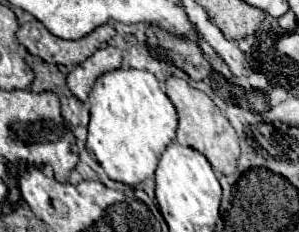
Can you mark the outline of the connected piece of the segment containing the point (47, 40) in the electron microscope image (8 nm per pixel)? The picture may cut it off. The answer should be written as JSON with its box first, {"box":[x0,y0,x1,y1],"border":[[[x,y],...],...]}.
{"box":[16,21,114,67],"border":[[[30,21],[24,23],[16,37],[18,41],[32,53],[44,59],[46,63],[60,63],[64,67],[76,67],[84,59],[88,59],[102,43],[114,37],[114,29],[110,25],[100,25],[86,37],[78,41],[66,41],[60,37],[54,37],[52,33],[46,31],[46,27],[40,21]]]}

